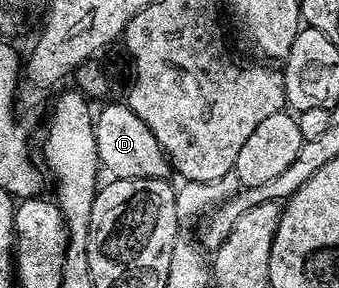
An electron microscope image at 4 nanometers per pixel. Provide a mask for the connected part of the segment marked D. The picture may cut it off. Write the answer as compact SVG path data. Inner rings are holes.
M128 102L109 103L100 112L95 115L93 124L95 129L95 145L97 146L97 157L102 168L105 167L108 173L115 179L165 179L171 171L171 164L165 155L165 150L159 145L159 141L155 141L155 135L151 133L151 129L147 129L147 125L143 125L143 121L139 121L139 117L128 105Z

